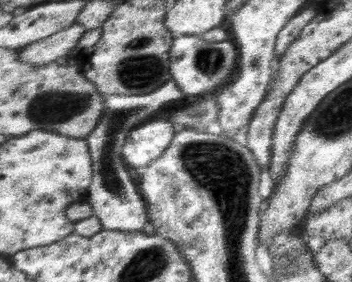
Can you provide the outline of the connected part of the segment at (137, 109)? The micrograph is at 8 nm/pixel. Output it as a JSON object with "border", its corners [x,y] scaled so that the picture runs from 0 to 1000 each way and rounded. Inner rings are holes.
{"border":[[[489,277],[477,280],[455,312],[398,340],[352,340],[352,333],[295,337],[295,397],[278,440],[256,475],[241,482],[261,567],[261,645],[239,699],[239,716],[256,723],[267,766],[281,773],[287,805],[301,816],[406,816],[423,780],[412,709],[395,681],[392,649],[381,642],[358,589],[347,546],[347,521],[364,472],[378,450],[449,411],[460,390],[506,362],[534,358],[500,305]]]}

